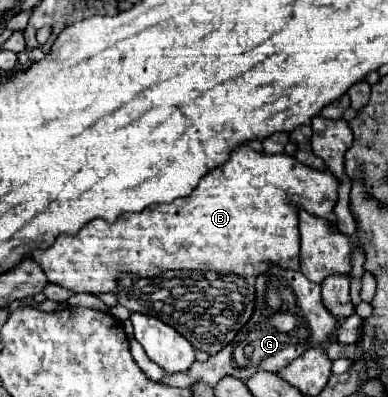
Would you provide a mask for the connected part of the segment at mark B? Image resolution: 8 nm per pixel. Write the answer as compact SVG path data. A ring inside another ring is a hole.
M240 145L230 159L204 175L190 197L166 205L152 205L140 213L126 213L112 225L94 219L76 235L60 235L46 251L32 251L32 259L46 271L50 283L76 293L114 293L118 303L132 313L158 317L174 327L190 345L210 355L222 351L248 323L256 305L254 281L270 265L300 269L298 211L306 209L314 217L328 219L336 227L334 205L338 201L338 177L298 163L288 155L262 155Z

